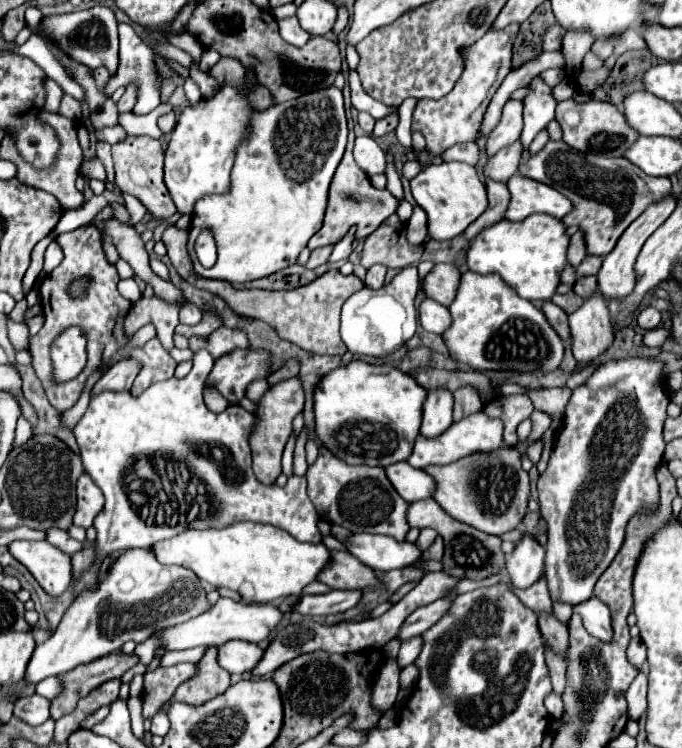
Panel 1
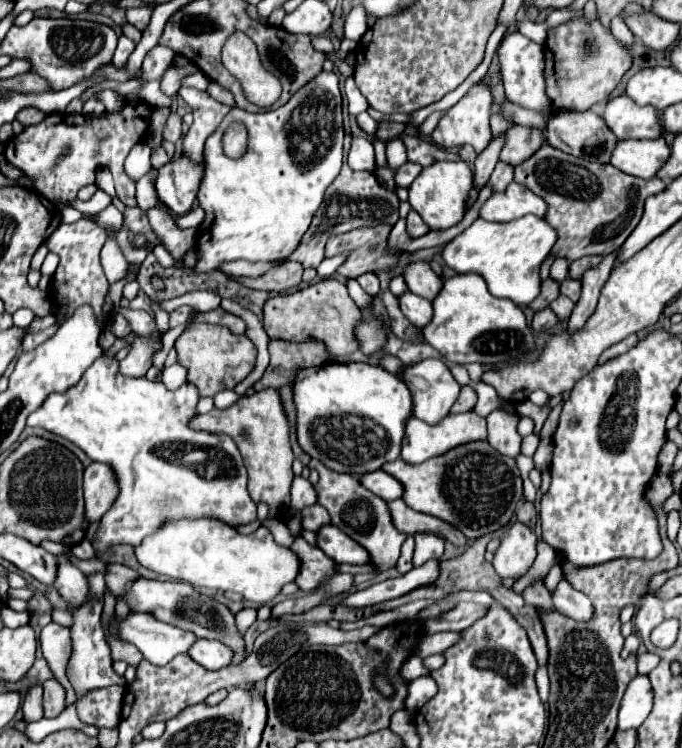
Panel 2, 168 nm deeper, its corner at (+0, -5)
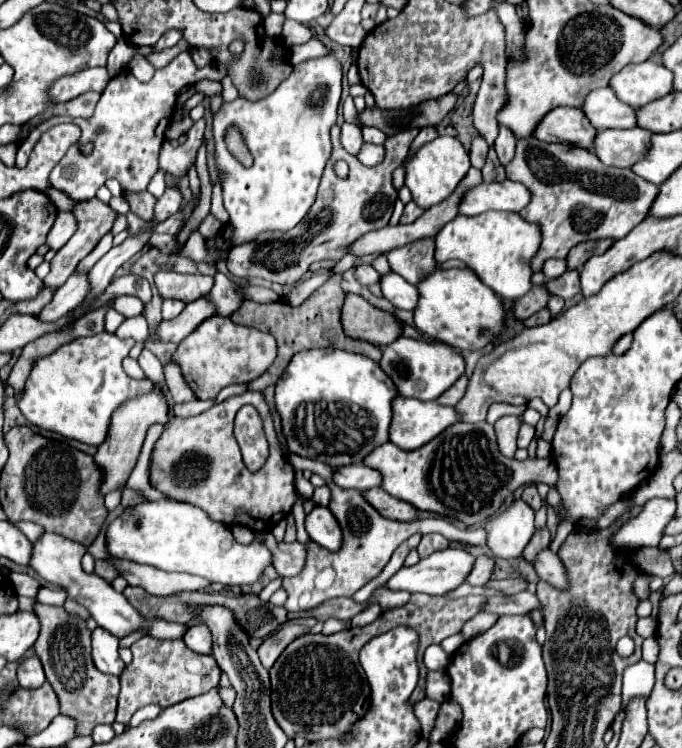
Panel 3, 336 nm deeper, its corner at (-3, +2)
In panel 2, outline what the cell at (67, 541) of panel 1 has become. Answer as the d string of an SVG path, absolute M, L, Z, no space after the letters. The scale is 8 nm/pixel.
M71 555L71 561L73 561L85 575L91 575L91 573L105 573L105 569L107 569L107 563L101 561L101 559L97 559L97 557L87 559L87 561L79 561L77 557Z

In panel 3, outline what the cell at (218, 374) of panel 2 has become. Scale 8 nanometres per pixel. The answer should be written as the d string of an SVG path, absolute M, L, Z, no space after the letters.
M210 316L192 334L188 334L176 348L172 360L180 362L188 386L194 390L198 400L216 398L218 392L230 384L252 382L272 366L276 358L276 342L270 334L238 326L230 318Z

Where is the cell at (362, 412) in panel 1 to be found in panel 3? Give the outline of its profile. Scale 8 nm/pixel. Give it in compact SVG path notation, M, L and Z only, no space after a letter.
M344 350L300 352L290 360L284 378L280 378L276 384L276 408L282 416L282 432L290 450L330 466L360 464L376 446L382 446L390 440L388 430L392 422L392 402L396 396L396 384L374 360Z

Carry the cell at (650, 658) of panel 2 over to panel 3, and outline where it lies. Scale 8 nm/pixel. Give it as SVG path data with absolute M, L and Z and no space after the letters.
M646 638L642 644L642 658L646 662L656 662L658 658L658 642L654 638Z

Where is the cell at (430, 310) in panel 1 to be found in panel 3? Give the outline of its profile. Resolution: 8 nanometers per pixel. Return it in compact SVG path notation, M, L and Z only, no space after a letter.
M390 272L380 278L382 294L386 300L390 300L400 310L414 310L418 304L418 288L410 282L406 282L402 276Z

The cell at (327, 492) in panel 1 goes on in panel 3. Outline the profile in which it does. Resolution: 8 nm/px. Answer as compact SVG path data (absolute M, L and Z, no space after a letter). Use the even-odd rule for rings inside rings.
M290 454L288 460L292 462L294 468L302 468L302 470L310 470L314 474L320 474L326 480L326 486L330 488L332 496L330 496L330 504L328 508L332 510L332 514L336 516L342 534L344 534L344 544L338 552L328 552L328 550L312 550L312 544L308 544L308 562L304 566L304 570L294 576L294 578L284 578L282 584L288 592L288 600L284 604L286 610L290 612L300 612L310 608L316 602L324 602L336 596L352 596L356 590L360 590L368 580L376 578L382 568L388 564L392 552L404 542L408 540L412 534L420 532L420 534L430 534L430 532L438 532L442 536L446 536L448 540L464 540L476 546L486 546L486 530L482 526L474 526L474 528L466 528L460 530L456 526L452 526L448 520L444 518L432 518L432 520L416 520L416 522L396 522L396 520L388 520L384 518L366 498L360 490L346 490L334 484L332 476L334 476L334 468L316 460L308 460L302 458L298 454ZM330 570L330 582L320 582L318 576L322 572ZM316 586L316 588L314 588Z

